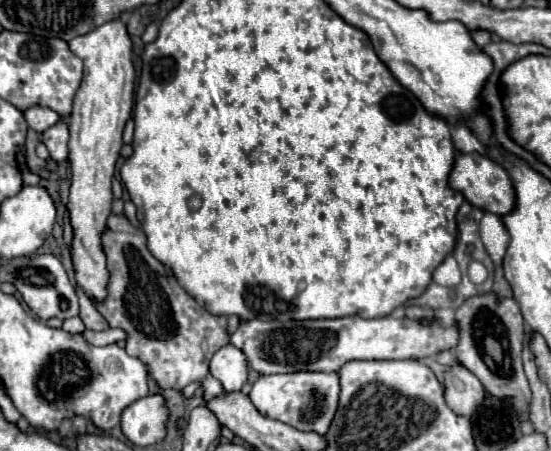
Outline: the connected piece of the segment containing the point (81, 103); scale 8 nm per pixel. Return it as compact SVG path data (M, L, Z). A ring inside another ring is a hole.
M123 20L107 22L85 36L73 38L71 42L75 44L71 52L85 64L85 76L73 102L73 114L67 120L71 130L69 164L73 174L67 202L73 228L71 254L75 282L85 290L89 300L97 298L97 302L101 302L101 298L105 298L105 286L109 284L101 234L105 232L105 222L113 212L111 180L115 176L115 164L123 146L123 128L133 110L135 68L131 62L131 40Z

